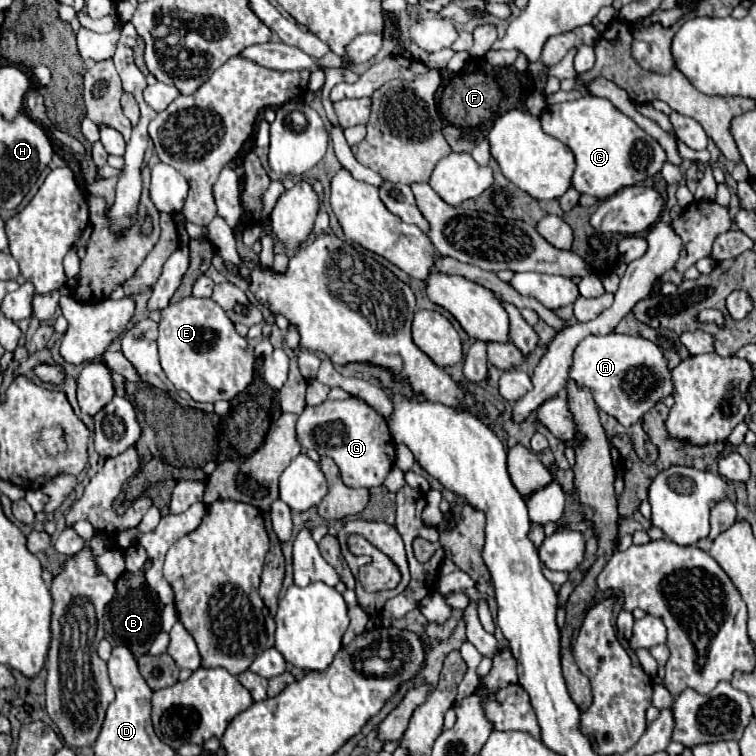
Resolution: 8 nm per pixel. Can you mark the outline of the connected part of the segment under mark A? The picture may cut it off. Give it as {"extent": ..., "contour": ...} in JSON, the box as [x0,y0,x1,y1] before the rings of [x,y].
{"extent":[569,335,673,425],"contour":[[[591,335],[573,351],[569,379],[579,387],[587,387],[599,411],[615,417],[621,425],[639,423],[641,417],[663,397],[673,395],[671,371],[659,347],[643,337],[633,335]]]}

